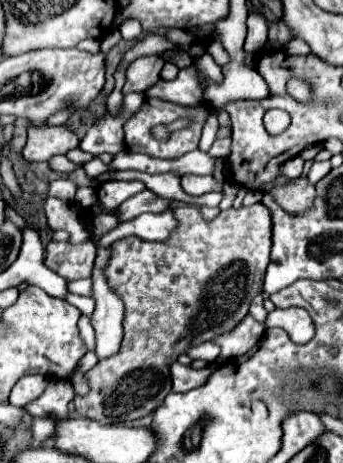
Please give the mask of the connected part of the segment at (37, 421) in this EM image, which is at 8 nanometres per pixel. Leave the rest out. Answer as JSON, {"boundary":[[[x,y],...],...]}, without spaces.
{"boundary":[[[33,417],[33,423],[31,423],[31,431],[33,431],[33,447],[41,447],[51,435],[53,435],[53,429],[55,429],[55,419],[41,419],[41,417]]]}

